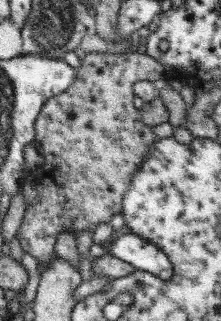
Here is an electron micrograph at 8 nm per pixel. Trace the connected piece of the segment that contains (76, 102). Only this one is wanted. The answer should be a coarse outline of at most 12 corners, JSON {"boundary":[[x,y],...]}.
{"boundary":[[92,52],[35,122],[40,198],[18,232],[57,234],[122,214],[161,139],[132,96],[167,68]]}

